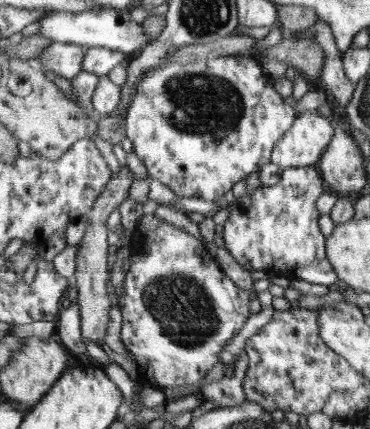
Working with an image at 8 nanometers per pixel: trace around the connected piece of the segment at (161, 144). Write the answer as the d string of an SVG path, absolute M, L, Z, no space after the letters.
M239 55L217 56L217 58L211 58L210 60L194 61L186 64L174 63L163 67L163 69L153 68L140 81L134 101L129 108L126 117L127 146L133 148L136 154L144 161L152 180L157 179L161 183L168 185L181 197L202 198L209 203L215 203L229 189L233 189L235 183L243 181L252 173L261 171L263 165L267 165L272 161L273 150L296 121L298 112L293 109L293 105L285 103L284 96L275 89L273 82L273 78L263 71L261 60L253 61L253 59L245 59L245 57L242 59Z

